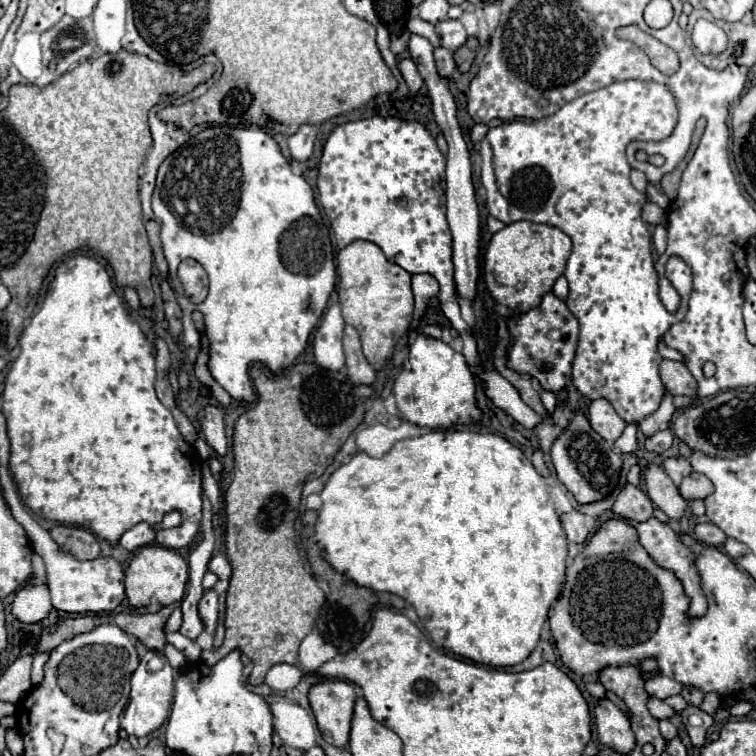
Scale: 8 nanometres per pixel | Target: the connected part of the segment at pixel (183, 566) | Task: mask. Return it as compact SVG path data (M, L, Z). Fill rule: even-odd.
M146 545L126 567L126 597L132 607L148 607L152 603L170 605L182 599L188 581L188 563L174 549L162 545Z

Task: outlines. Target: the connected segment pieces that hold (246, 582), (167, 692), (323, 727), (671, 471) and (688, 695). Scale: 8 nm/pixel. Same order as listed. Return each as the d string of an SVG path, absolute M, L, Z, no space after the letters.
M298 363L296 373L304 377L300 387L292 387L290 379L268 379L258 373L254 377L254 387L258 391L258 403L250 411L242 413L234 427L232 451L234 455L234 479L226 489L226 555L232 563L230 587L226 593L226 639L216 651L202 651L200 657L206 665L216 665L230 651L240 649L254 663L250 673L250 683L260 685L268 669L276 663L296 663L300 641L313 631L321 608L326 603L324 591L316 579L306 573L296 541L294 523L300 505L300 493L306 481L312 479L312 465L334 459L340 445L364 419L364 401L372 395L368 385L354 385L344 371L328 371L316 363Z
M148 651L140 659L140 665L132 675L130 685L132 685L130 701L128 701L124 715L120 717L120 727L128 735L144 737L144 735L150 735L152 731L156 731L170 713L170 705L172 705L172 697L174 697L174 671L160 651Z
M328 679L312 685L308 699L324 741L346 747L356 699L354 685L340 679Z
M668 457L664 460L662 467L676 485L680 485L682 477L692 473L690 463L686 459L682 459L682 457Z
M692 685L684 687L682 697L684 697L684 699L690 703L690 705L694 705L694 707L700 707L700 705L702 705L702 701L704 701L704 693L702 693L700 689L692 687Z

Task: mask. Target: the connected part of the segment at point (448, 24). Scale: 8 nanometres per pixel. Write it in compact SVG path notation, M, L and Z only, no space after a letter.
M446 19L440 25L436 25L436 33L442 41L442 47L446 47L448 51L456 51L468 39L464 25L460 21L454 21L454 19Z

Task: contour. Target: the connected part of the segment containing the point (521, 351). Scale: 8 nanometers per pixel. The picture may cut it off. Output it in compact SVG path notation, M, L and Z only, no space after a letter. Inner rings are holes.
M546 293L542 303L528 313L510 317L506 321L510 333L510 347L506 351L508 367L520 375L530 375L538 379L544 391L558 393L570 381L570 369L574 351L578 345L578 321L568 311L566 303L558 299L554 293Z

